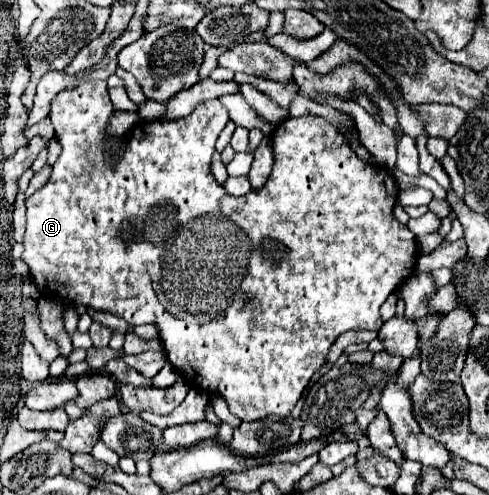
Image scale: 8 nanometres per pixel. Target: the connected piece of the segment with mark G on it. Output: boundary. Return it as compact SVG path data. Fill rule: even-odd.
M94 80L84 82L72 90L62 90L50 110L50 120L54 122L56 140L62 146L62 154L58 162L54 164L50 180L36 190L28 202L26 202L26 234L24 234L24 252L22 260L28 264L30 276L40 292L40 296L46 296L46 292L66 304L80 304L94 310L110 312L118 318L124 318L130 326L138 324L154 324L160 330L160 340L164 342L164 350L168 360L182 372L182 378L190 382L192 388L200 388L206 392L216 392L226 398L228 408L232 414L236 414L240 420L252 422L266 418L270 414L286 416L298 398L302 396L306 384L314 376L316 370L326 362L328 350L334 344L334 340L348 330L380 330L382 318L380 318L380 306L388 298L390 292L394 292L414 270L416 264L416 238L408 230L406 224L400 224L392 216L392 204L396 204L398 188L394 180L394 200L390 190L390 172L384 166L370 166L356 158L354 150L348 146L344 138L340 138L338 130L320 116L298 116L298 118L286 118L272 130L272 150L274 150L274 166L268 182L260 190L251 190L248 194L234 198L224 192L224 188L214 180L210 170L211 159L215 152L216 140L229 121L228 110L224 104L216 100L208 100L196 106L196 110L188 118L178 120L154 120L154 122L138 122L128 134L124 136L122 146L110 148L110 134L106 132L108 120L112 118L114 108L110 104L106 82ZM122 224L132 224L132 236L126 240L122 238ZM240 242L252 242L248 262L246 262L246 274L240 280ZM246 296L252 298L252 302L246 306Z

